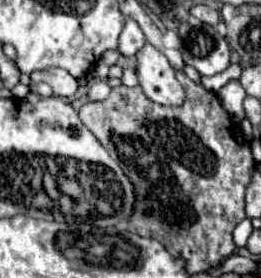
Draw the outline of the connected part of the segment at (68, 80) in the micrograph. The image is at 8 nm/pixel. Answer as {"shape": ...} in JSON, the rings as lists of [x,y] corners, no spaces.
{"shape":[[[50,67],[46,71],[32,71],[30,73],[30,81],[36,85],[40,81],[48,83],[54,91],[56,97],[74,97],[74,93],[78,91],[78,81],[64,69],[58,67]]]}

